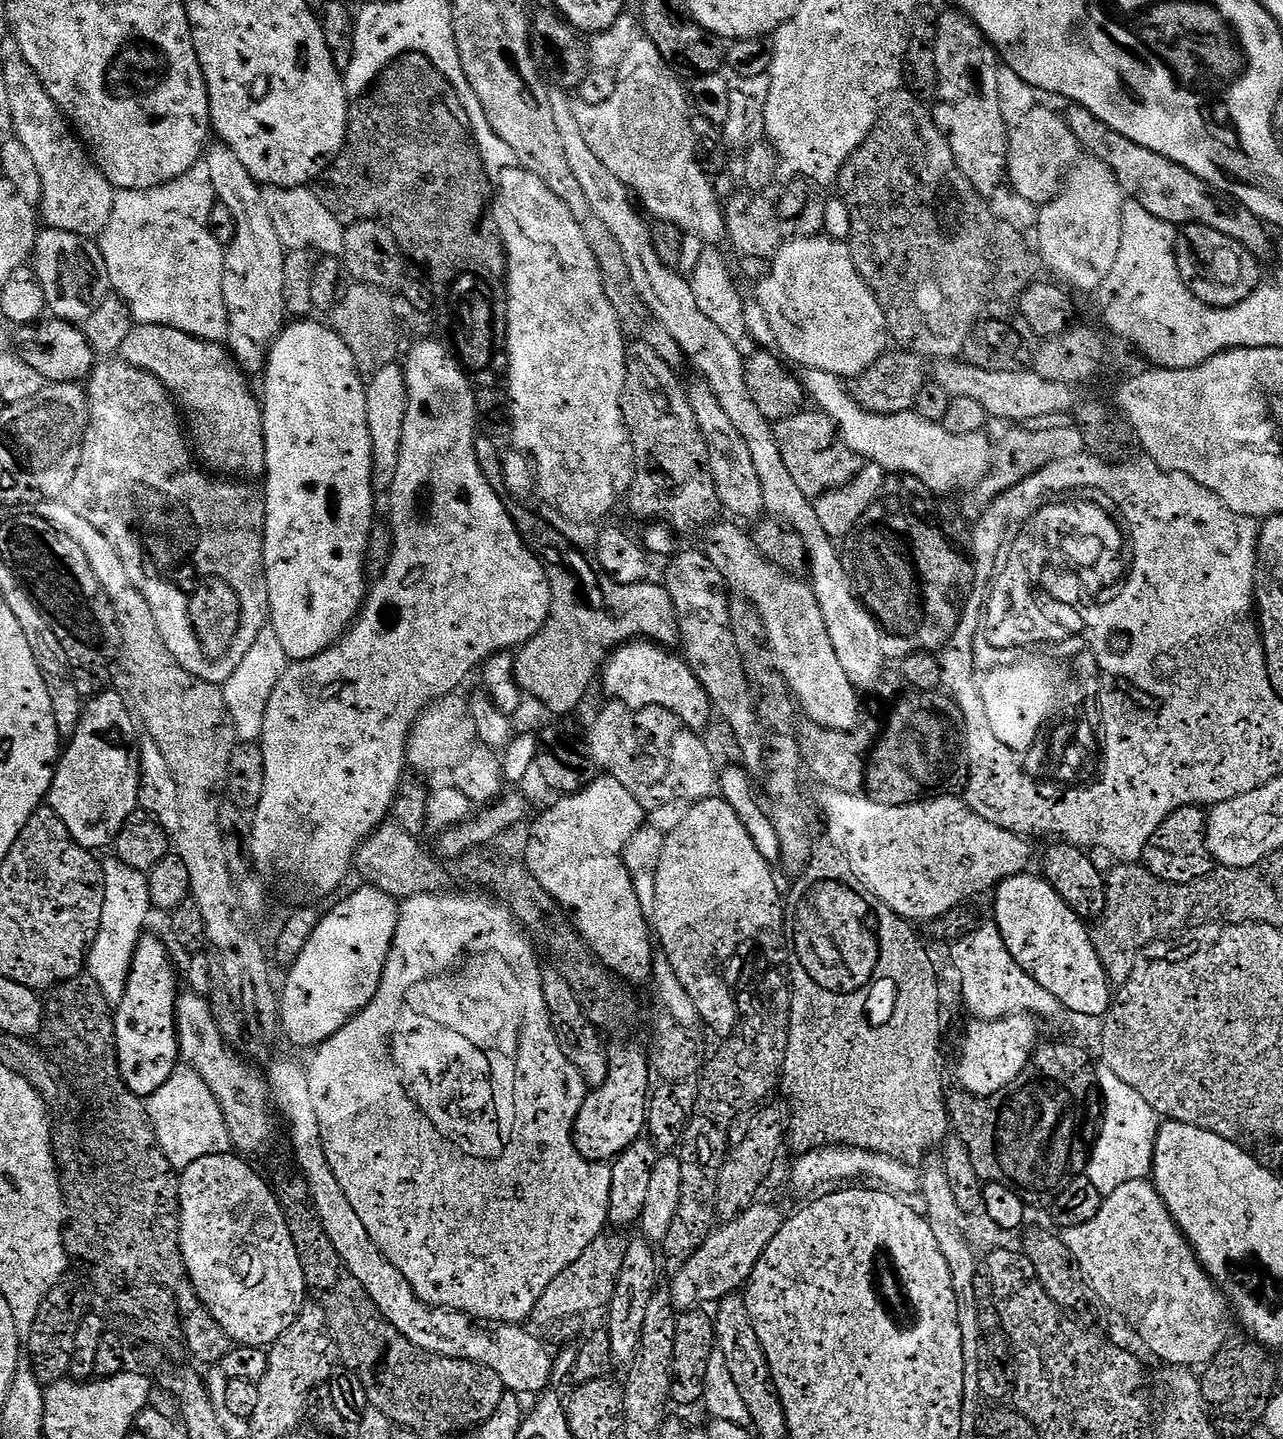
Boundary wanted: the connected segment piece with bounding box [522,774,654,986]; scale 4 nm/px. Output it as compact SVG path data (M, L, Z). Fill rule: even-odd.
M607 774L597 775L596 781L584 791L564 794L557 800L560 801L550 805L536 821L531 821L532 829L528 832L522 863L538 882L542 882L542 890L564 907L572 925L608 971L632 986L649 983L654 963L654 936L650 931L649 917L642 910L642 902L636 893L634 876L623 860L624 844L646 824L645 805L634 798L618 778Z

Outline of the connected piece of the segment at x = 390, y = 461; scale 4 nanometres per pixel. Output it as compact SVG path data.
M396 362L387 364L382 370L371 373L366 387L366 418L372 439L372 487L377 493L387 494L398 470L398 454L408 409L408 391L403 367Z

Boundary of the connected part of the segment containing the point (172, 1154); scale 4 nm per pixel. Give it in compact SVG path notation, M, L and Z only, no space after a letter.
M176 1067L168 1081L153 1096L147 1097L146 1107L156 1130L156 1141L172 1168L183 1170L200 1158L233 1151L222 1106L218 1106L218 1098L214 1098L210 1086L206 1086L204 1079L192 1068Z

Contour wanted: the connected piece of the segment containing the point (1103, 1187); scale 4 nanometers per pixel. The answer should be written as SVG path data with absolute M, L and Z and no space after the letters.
M1118 1078L1118 1096L1102 1094L1102 1104L1104 1125L1100 1128L1100 1137L1095 1137L1092 1156L1086 1165L1086 1175L1094 1190L1106 1197L1114 1194L1118 1186L1126 1186L1126 1182L1148 1180L1151 1177L1154 1142L1162 1120L1146 1103L1146 1098L1126 1086L1122 1078Z

